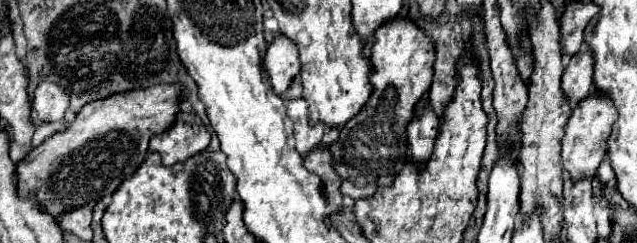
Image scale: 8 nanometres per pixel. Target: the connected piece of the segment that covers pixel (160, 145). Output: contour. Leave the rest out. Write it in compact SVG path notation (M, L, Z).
M180 112L174 126L166 132L154 136L150 140L150 152L158 152L162 156L164 166L172 166L176 162L188 160L198 152L204 152L210 144L210 132L198 120L196 114Z

